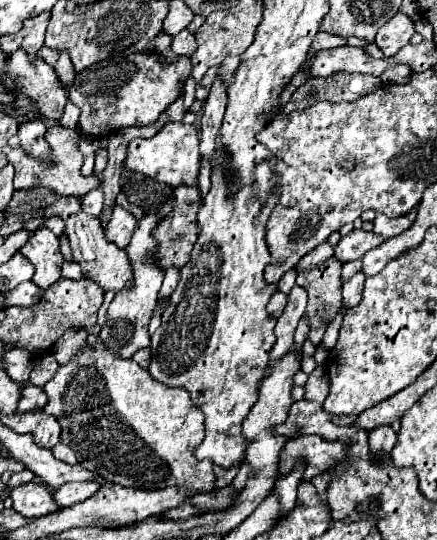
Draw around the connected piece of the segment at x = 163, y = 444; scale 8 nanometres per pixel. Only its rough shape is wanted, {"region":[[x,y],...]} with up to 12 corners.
{"region":[[102,344],[44,386],[106,482],[216,494],[202,412]]}

